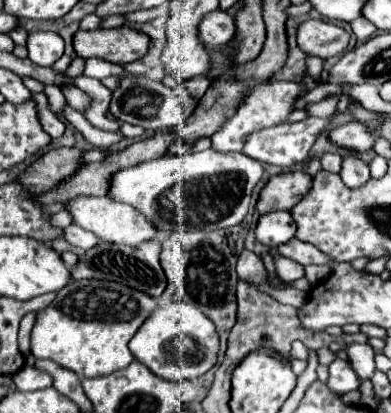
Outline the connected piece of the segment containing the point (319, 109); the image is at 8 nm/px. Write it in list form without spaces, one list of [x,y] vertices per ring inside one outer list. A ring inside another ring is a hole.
[[[339,84],[339,86],[341,86],[341,90],[335,92],[335,94],[331,94],[331,96],[327,96],[325,100],[321,100],[321,102],[313,102],[313,104],[307,104],[309,114],[311,114],[311,116],[317,116],[317,118],[329,118],[329,116],[333,116],[339,98],[341,98],[343,94],[347,94],[345,88],[351,88],[353,84]]]

